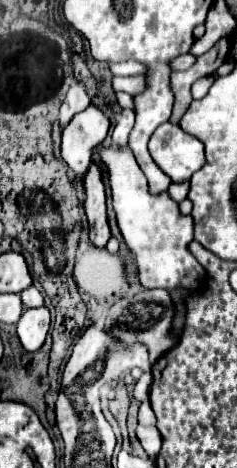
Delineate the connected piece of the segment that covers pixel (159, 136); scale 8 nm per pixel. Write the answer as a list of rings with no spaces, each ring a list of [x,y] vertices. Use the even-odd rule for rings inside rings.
[[[163,123],[155,129],[149,151],[159,169],[169,175],[173,183],[189,181],[205,163],[203,143],[171,123]]]

